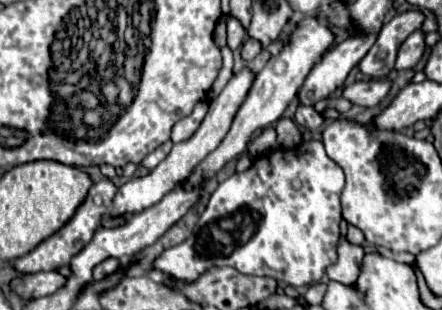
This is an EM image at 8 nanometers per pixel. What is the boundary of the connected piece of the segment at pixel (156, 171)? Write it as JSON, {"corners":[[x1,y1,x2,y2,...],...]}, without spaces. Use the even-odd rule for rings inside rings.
{"corners":[[242,69,240,73,236,73,236,75,228,81,228,85,222,89,222,93,220,93,216,99,210,101,210,109,208,109,204,121,200,123,198,131,196,131,190,139,186,139,186,141,182,141,182,143,176,143,176,145,172,147,172,151,168,153,168,157,166,157,158,167,154,167,152,171,148,171,148,173,142,175,142,177,130,179,128,183,124,183,124,185,118,189,116,197,114,197,114,201,112,201,110,217,122,217,122,215,128,215,128,213,130,213,130,215,140,213,142,209,148,209,148,207,156,205,166,193,170,193,178,183,182,183,182,181,196,169,196,165,198,165,200,161,204,161,204,157,206,157,208,153,212,153,212,151,222,143,222,139,224,139,226,133,230,131,230,125,232,125,232,119,234,119,238,107,242,105,244,97,248,95,248,89,250,89,252,81,254,81,254,73,252,73,250,69]]}

